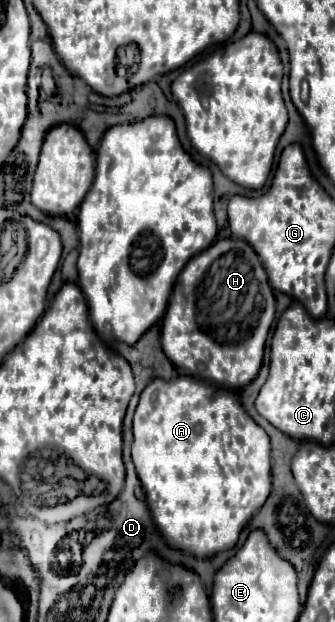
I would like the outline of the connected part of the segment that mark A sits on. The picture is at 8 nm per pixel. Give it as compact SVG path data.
M178 376L174 380L162 380L156 378L148 384L148 388L144 388L144 392L140 394L140 402L136 408L136 414L133 417L133 443L132 443L132 461L136 466L138 478L142 482L142 488L146 492L146 502L148 508L154 516L154 522L158 526L158 530L162 532L162 536L166 538L166 542L172 548L178 550L186 550L192 552L196 558L210 558L216 552L222 550L230 550L236 546L240 530L246 526L246 522L252 518L252 514L266 502L268 494L270 494L270 440L266 436L266 432L248 416L248 412L244 412L238 396L222 386L206 386L202 380L192 378L192 376Z

